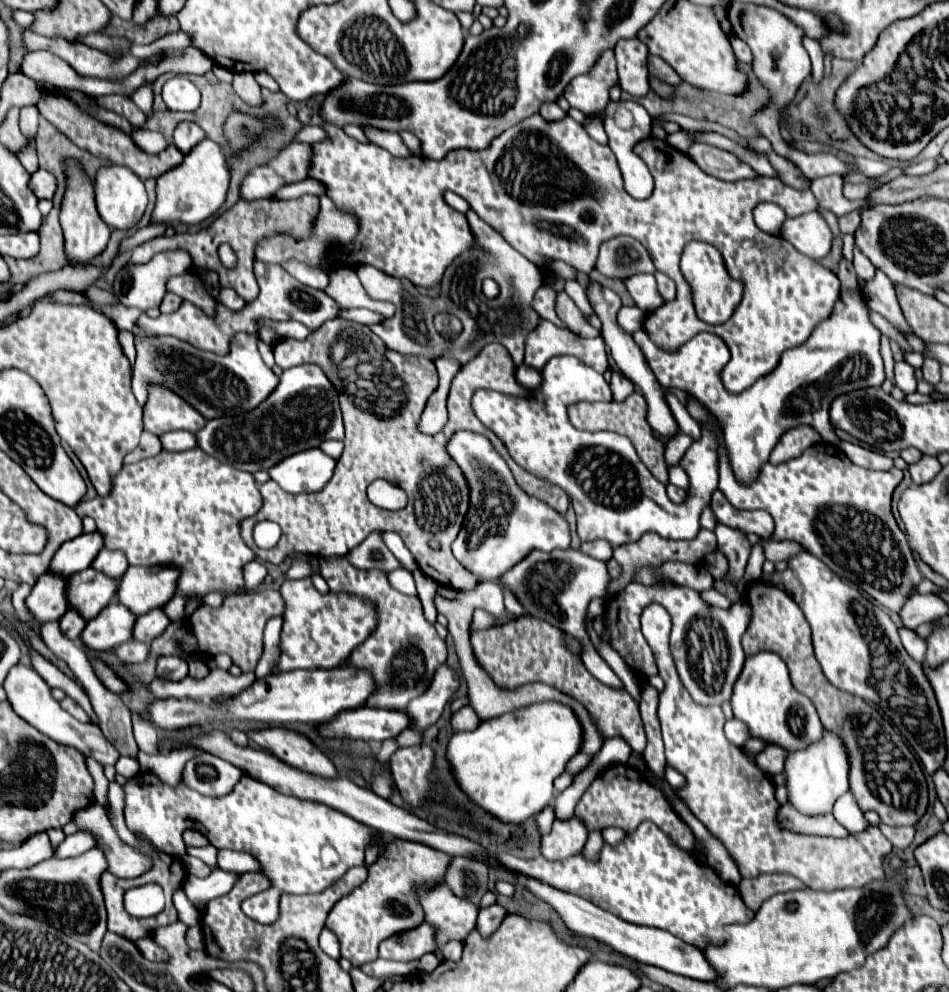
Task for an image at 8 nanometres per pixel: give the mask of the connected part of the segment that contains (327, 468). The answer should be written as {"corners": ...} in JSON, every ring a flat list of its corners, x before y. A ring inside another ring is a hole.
{"corners":[[321,449,291,455,269,469,271,479,287,493,315,493,321,491,333,477,335,459,327,457]]}

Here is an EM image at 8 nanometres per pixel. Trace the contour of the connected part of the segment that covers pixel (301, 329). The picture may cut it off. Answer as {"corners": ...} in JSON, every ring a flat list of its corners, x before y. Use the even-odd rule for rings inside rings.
{"corners":[[263,319,263,321,259,321,259,329,263,329,263,327,273,329,281,337,293,337,293,339,305,339,311,333,299,321,267,321,267,319]]}

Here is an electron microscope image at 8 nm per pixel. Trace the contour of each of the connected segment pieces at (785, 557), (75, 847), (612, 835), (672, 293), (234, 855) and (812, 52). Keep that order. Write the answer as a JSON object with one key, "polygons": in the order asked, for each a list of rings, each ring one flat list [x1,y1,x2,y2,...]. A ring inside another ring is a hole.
{"polygons":[[[769,541,769,543,765,543,765,557,773,563,789,561,791,557,805,553,805,551,807,549,801,543,795,543,795,541]],[[73,833,73,835,67,835,65,841,59,845,61,849,65,849,65,857,75,857,75,855,81,855,85,851,89,851,93,847,93,835,91,833]],[[617,827,601,829,601,835,603,835,603,841,605,841,607,845,619,845,619,843,625,839,625,831,623,831,623,829,617,829]],[[655,273,655,279,657,279,657,291,663,297,665,301,671,301,676,297,676,285,663,273]],[[229,849,219,851,219,867,229,873,259,871,259,863,255,861,255,857,251,857,249,853,239,853,239,851,229,851]],[[809,37,803,39,803,47,807,49,807,53,811,57,811,63,813,63,811,77,813,77,815,83,819,83,823,79,823,51,821,51,819,43,815,39,809,39]]]}

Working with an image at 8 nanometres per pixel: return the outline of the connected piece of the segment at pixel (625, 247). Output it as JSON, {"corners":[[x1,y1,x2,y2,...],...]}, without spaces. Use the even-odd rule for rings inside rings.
{"corners":[[615,237,601,245,595,265,603,275,629,277,635,273,655,273,655,265,647,249,633,237]]}

